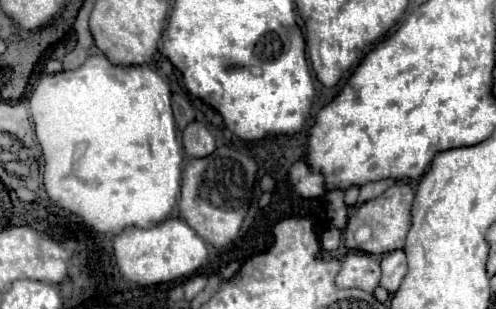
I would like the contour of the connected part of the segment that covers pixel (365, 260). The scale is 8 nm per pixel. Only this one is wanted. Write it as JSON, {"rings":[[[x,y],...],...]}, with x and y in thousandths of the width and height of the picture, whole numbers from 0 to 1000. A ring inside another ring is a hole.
{"rings":[[[698,822],[690,835],[690,874],[677,893],[677,926],[754,945],[766,926],[766,893],[770,867],[746,822]]]}

